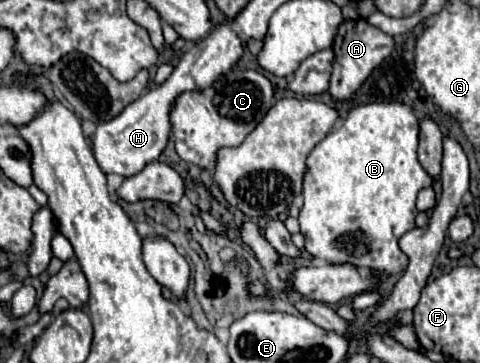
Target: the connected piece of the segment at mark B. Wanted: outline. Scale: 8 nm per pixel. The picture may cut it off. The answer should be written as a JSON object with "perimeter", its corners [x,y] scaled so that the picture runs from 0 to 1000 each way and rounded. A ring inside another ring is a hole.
{"perimeter":[[[838,281],[758,287],[725,309],[713,347],[688,364],[638,441],[633,474],[633,567],[625,573],[625,645],[638,661],[638,689],[654,711],[683,716],[688,727],[738,727],[788,755],[833,755],[846,744],[846,700],[833,689],[829,661],[863,628],[867,534],[900,512],[896,479],[867,435],[871,408],[871,325],[863,303]]]}

